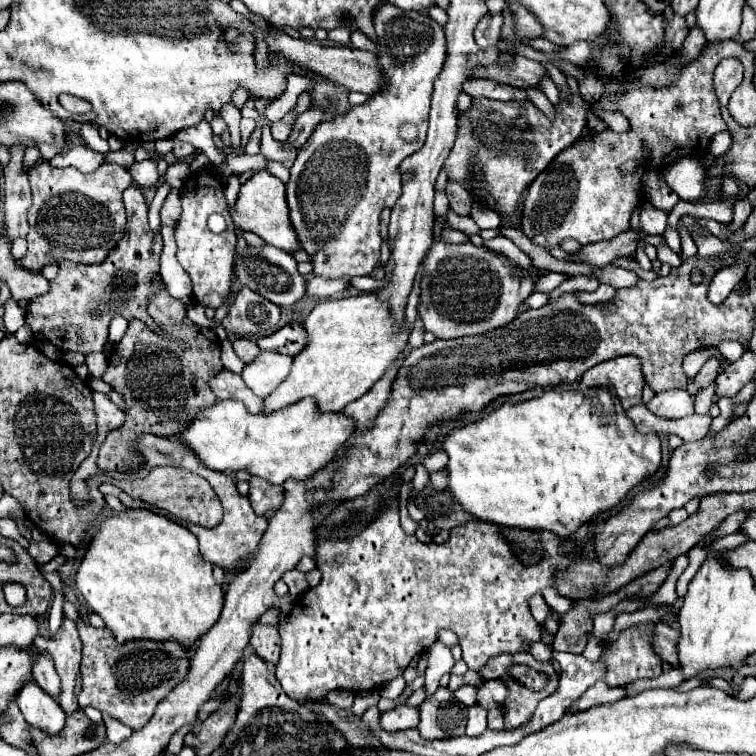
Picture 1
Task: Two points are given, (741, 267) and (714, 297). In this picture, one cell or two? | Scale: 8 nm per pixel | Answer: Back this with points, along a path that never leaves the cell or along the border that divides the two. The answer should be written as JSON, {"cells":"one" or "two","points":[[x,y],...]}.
{"cells":"one","points":[[720,287]]}

